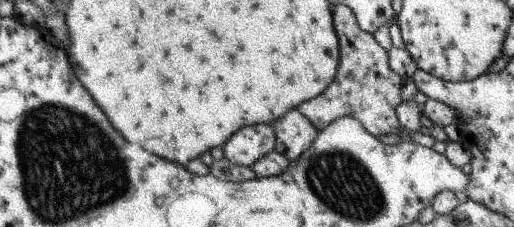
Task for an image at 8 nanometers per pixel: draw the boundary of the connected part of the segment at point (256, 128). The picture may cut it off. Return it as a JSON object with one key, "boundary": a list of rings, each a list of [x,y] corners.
{"boundary":[[[250,125],[236,131],[222,145],[223,158],[233,165],[250,168],[260,157],[272,152],[274,145],[272,125]]]}

